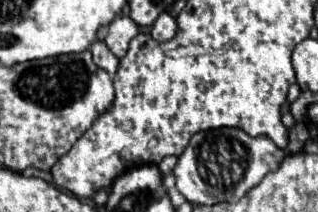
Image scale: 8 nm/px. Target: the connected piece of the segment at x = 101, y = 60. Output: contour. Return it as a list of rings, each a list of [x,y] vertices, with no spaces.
[[[94,41],[90,47],[92,55],[94,55],[94,63],[104,69],[110,77],[114,77],[114,73],[118,71],[118,59],[110,53],[110,49],[106,47],[104,41]]]

